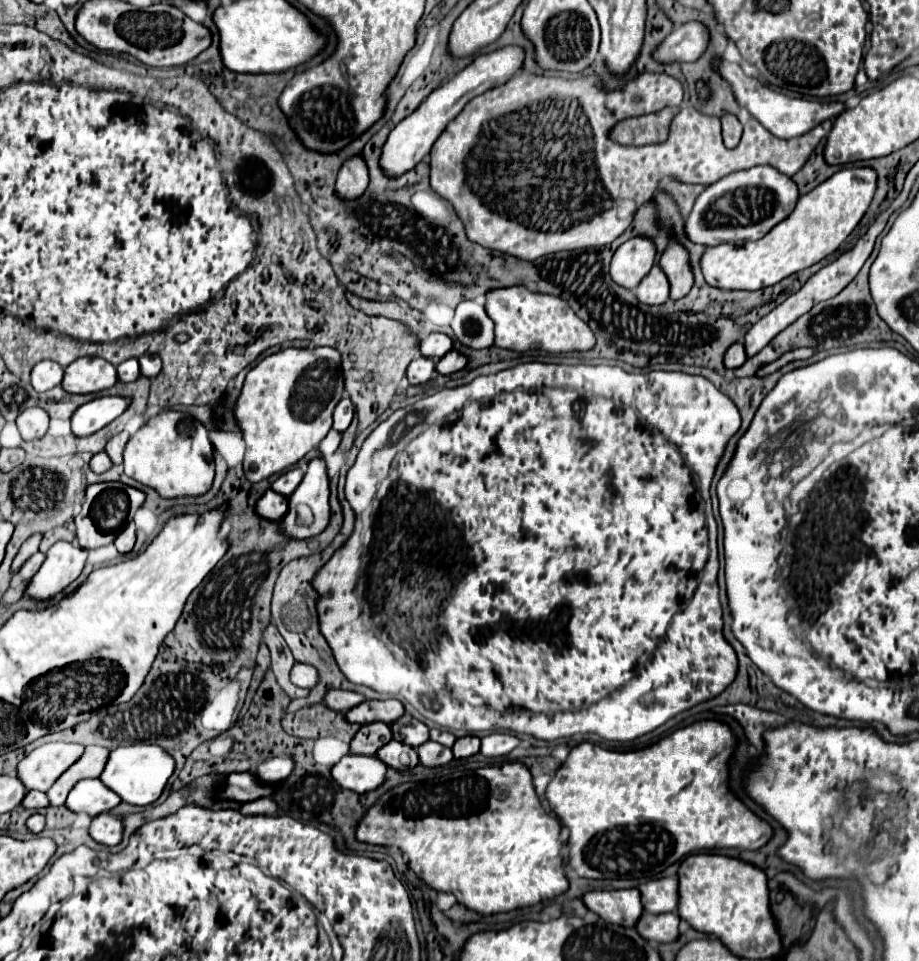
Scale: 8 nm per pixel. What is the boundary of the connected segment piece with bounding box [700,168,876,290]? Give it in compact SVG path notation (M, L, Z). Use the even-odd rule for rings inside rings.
M846 168L836 172L812 192L800 196L792 214L774 226L764 238L742 246L720 244L706 248L700 258L704 280L720 290L760 290L774 286L790 274L796 274L824 256L832 254L856 228L876 190L876 172L872 168Z

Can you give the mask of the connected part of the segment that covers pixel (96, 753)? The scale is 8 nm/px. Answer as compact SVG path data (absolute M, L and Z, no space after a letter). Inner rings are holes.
M86 746L84 756L72 764L56 782L54 786L46 792L50 798L52 806L64 806L68 792L82 780L82 778L100 778L104 766L106 766L106 758L108 758L110 750L102 748L102 746Z

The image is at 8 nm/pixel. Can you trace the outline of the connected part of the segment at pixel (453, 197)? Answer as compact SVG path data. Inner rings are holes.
M642 72L634 80L626 82L624 88L616 88L610 92L604 90L604 84L598 76L580 76L568 80L562 76L516 74L508 82L472 98L440 134L440 138L430 150L430 184L436 194L446 198L454 206L472 242L532 262L558 250L604 246L616 240L632 222L632 214L616 214L620 202L632 200L636 202L636 206L650 202L660 180L666 176L686 184L710 186L732 172L748 170L758 164L768 164L786 176L794 176L804 166L816 144L832 128L832 122L826 120L798 138L782 140L762 128L758 120L750 118L744 124L740 144L730 150L722 142L720 118L700 114L696 108L682 108L680 114L672 120L670 140L662 144L622 146L610 140L610 130L620 120L658 112L666 106L672 106L672 94L680 96L680 92L672 92L672 86L682 84L666 72Z

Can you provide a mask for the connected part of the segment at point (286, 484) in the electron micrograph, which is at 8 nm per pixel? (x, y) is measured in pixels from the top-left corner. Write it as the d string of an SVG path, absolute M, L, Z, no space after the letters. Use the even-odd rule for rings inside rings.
M292 468L292 470L284 472L284 474L272 484L272 488L274 488L278 494L290 496L290 494L298 488L298 484L302 482L302 476L304 476L304 472L302 472L300 468Z

